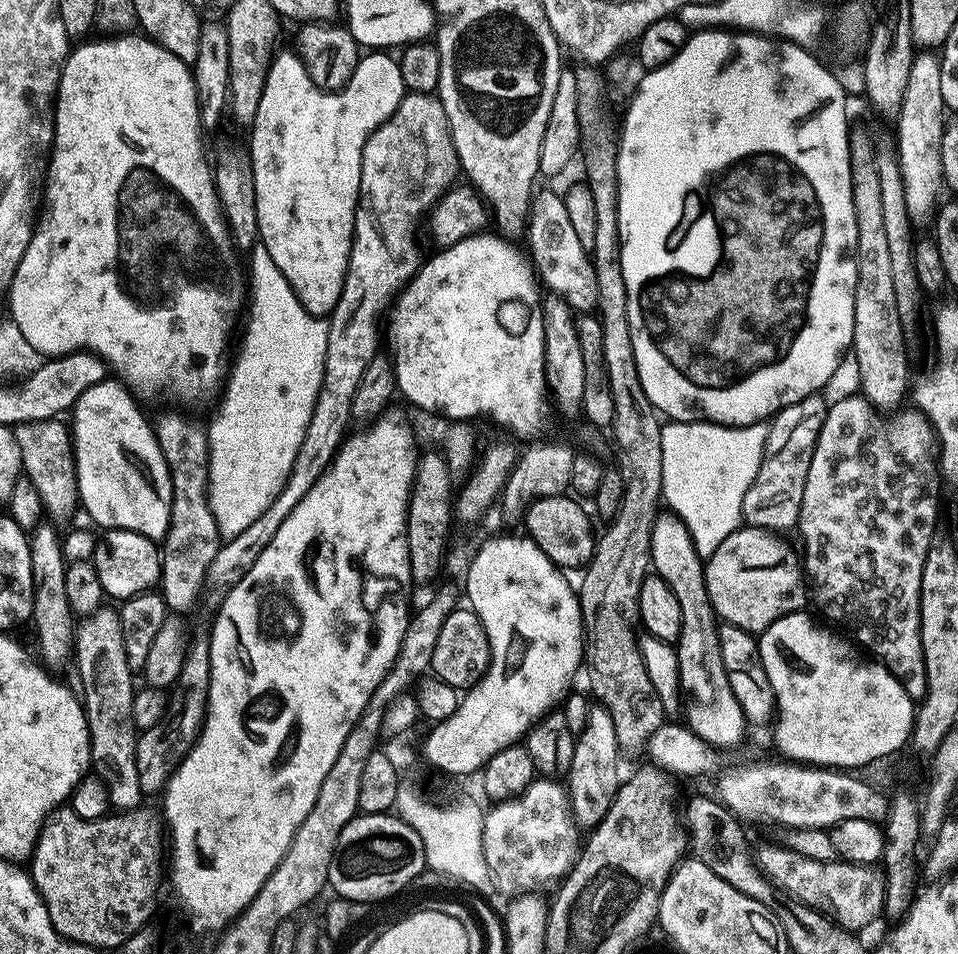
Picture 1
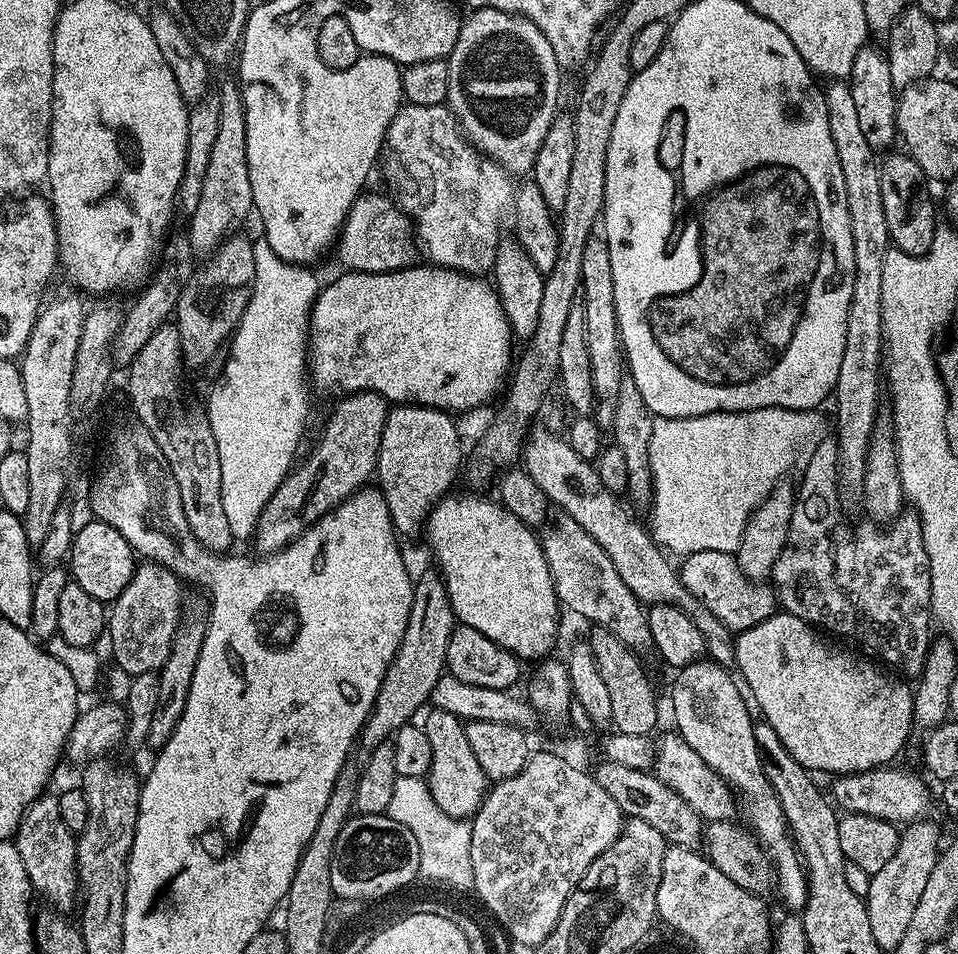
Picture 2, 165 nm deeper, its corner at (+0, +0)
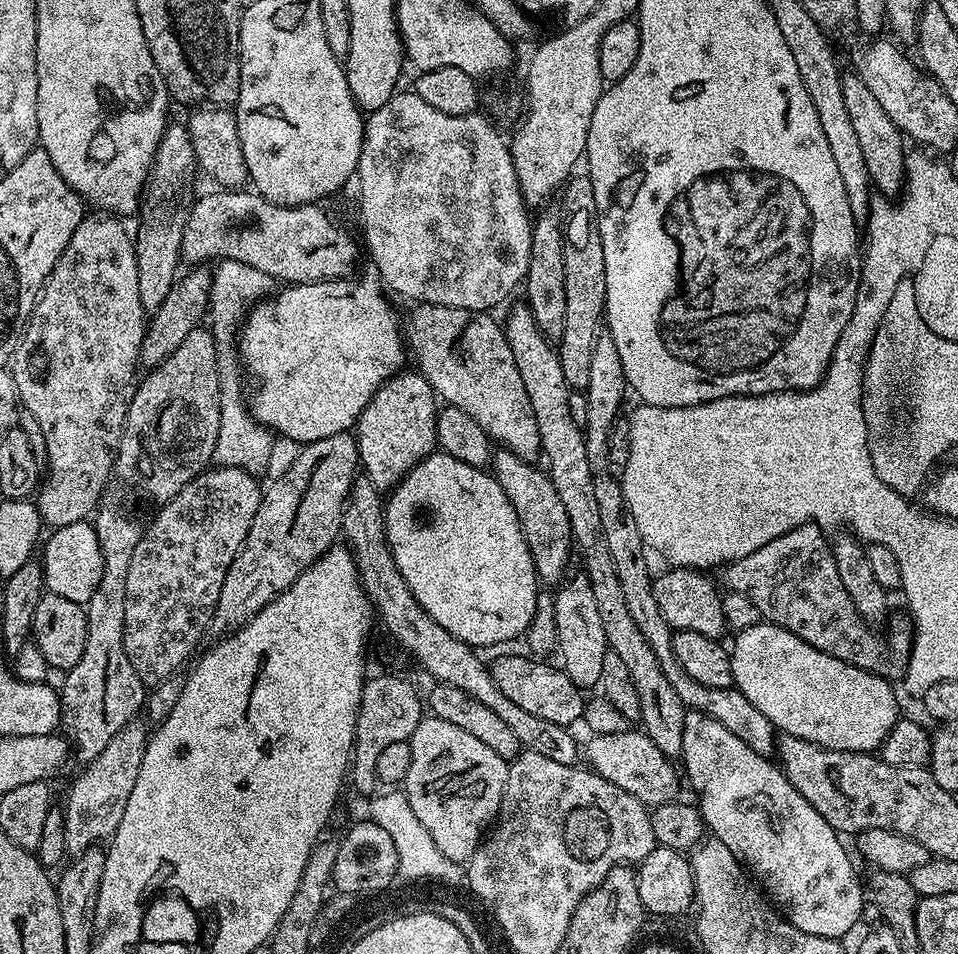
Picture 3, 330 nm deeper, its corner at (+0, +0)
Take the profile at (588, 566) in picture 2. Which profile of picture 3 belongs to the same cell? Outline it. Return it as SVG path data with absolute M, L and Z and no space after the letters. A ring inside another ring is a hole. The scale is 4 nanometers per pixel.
M497 447L492 453L490 472L495 476L498 486L502 486L506 498L510 498L514 514L518 514L518 522L532 555L539 583L556 586L565 579L569 571L568 548L570 552L570 545L573 543L570 518L566 518L566 506L562 506L562 498L558 498L558 490L554 490L547 471L543 467L535 468L536 466L535 463L518 458L518 454L514 454L509 448Z

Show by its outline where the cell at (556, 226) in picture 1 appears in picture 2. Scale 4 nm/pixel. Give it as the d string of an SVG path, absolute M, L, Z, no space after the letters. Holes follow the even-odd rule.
M405 103L400 112L390 122L386 141L386 160L388 156L388 176L400 193L394 200L415 225L415 238L419 247L428 255L427 263L437 268L449 268L455 272L463 272L469 276L480 276L492 271L492 263L496 261L499 250L500 223L504 220L504 211L516 200L516 236L521 248L530 254L534 266L547 274L554 266L554 258L558 254L558 220L551 208L546 206L546 198L542 198L542 190L531 182L516 192L513 177L500 168L492 160L480 155L469 144L456 116L444 104L438 106L418 106Z

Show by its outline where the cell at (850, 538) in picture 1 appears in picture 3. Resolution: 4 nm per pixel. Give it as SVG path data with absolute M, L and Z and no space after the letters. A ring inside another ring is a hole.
M803 524L774 538L774 542L766 542L766 546L754 550L754 554L746 554L746 558L738 558L723 565L723 587L729 592L746 594L746 598L750 598L754 606L758 606L761 617L767 623L790 629L798 634L798 638L802 638L802 642L810 642L810 646L834 658L842 658L842 662L850 662L889 681L899 681L908 670L908 659L912 654L914 625L911 619L907 615L893 615L887 625L888 637L883 640L882 637L875 636L872 633L875 631L858 614L854 602L850 602L850 594L846 594L842 586L842 578L838 578L838 566L832 557L829 537L824 536L827 536L825 529L816 524Z

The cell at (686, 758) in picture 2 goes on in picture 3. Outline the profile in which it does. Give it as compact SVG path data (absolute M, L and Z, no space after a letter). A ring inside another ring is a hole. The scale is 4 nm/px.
M627 730L614 734L602 734L601 736L593 735L592 741L585 747L582 752L583 759L586 761L587 767L591 771L598 773L602 778L606 778L610 782L614 782L614 786L618 786L622 790L626 790L626 794L634 794L634 798L638 798L645 806L655 806L658 804L668 804L671 800L677 799L681 794L680 780L682 784L682 776L676 768L673 761L666 754L662 754L662 750L658 750L658 746L654 746L654 742L650 742L650 738L642 730Z

